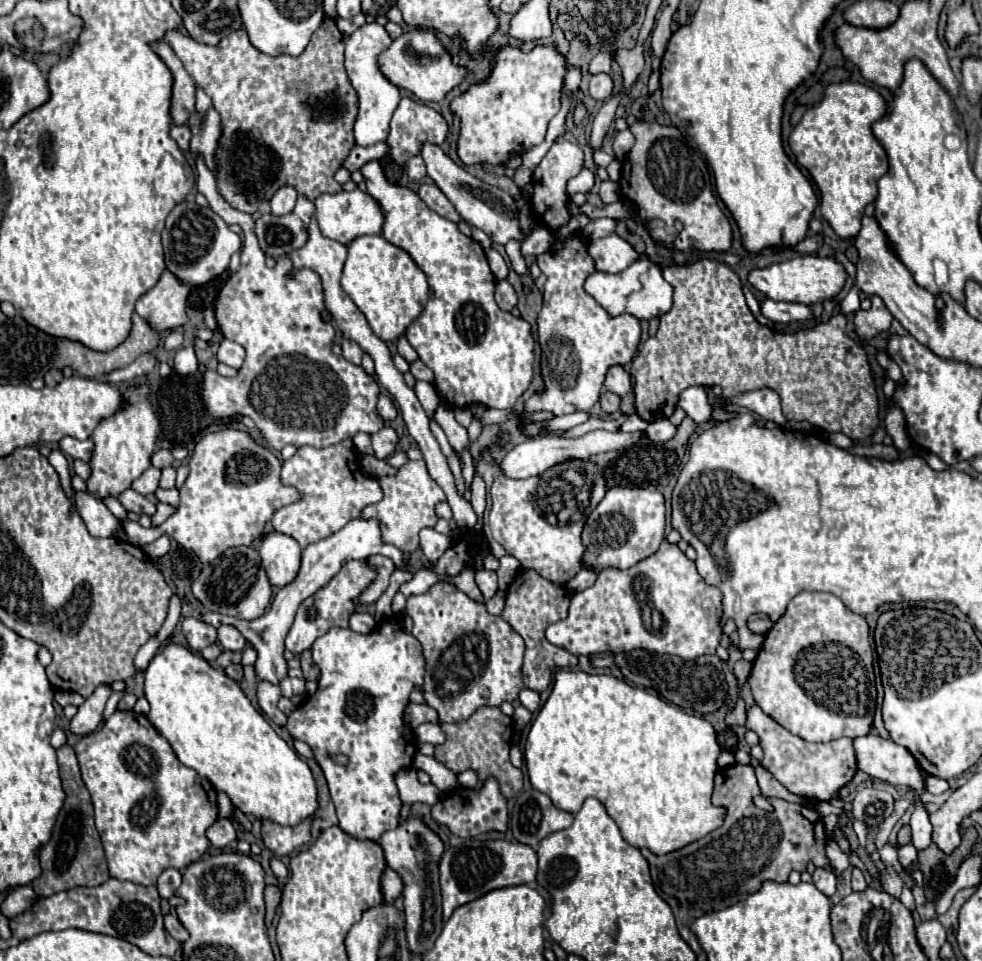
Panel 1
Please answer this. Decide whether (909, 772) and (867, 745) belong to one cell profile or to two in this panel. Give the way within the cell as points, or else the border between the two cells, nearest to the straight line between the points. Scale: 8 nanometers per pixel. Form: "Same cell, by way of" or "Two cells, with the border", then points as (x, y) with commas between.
Same cell, by way of (890, 763)

